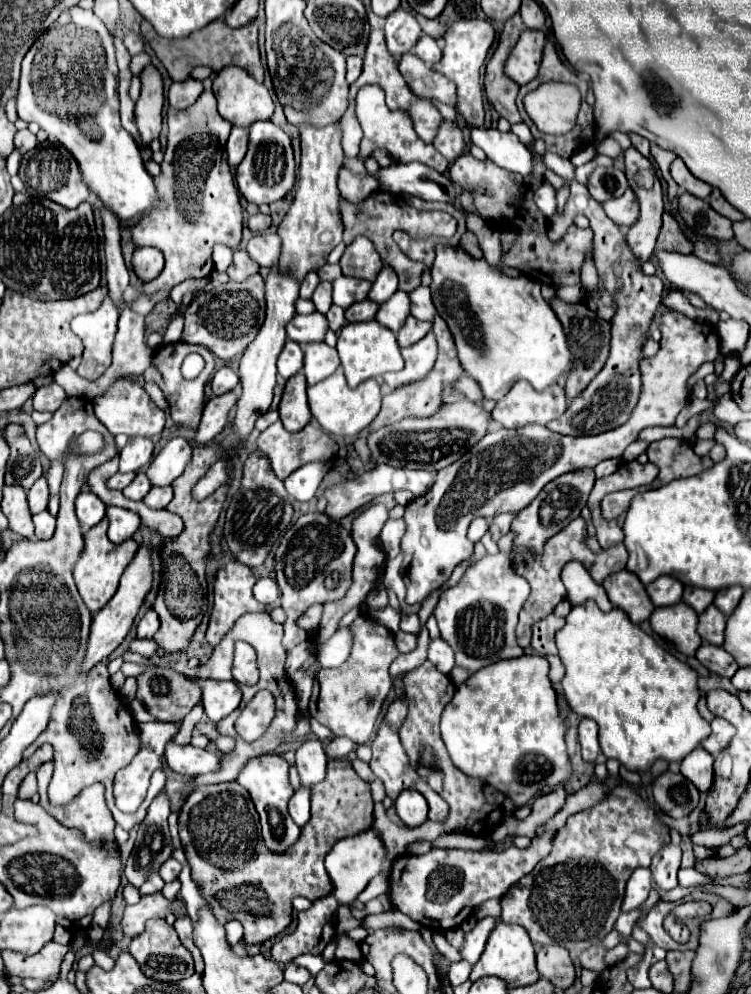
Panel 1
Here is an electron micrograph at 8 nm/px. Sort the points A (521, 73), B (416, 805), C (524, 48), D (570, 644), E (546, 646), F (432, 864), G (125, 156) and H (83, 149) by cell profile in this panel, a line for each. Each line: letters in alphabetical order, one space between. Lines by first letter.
A C
B
D
E
F
G H

